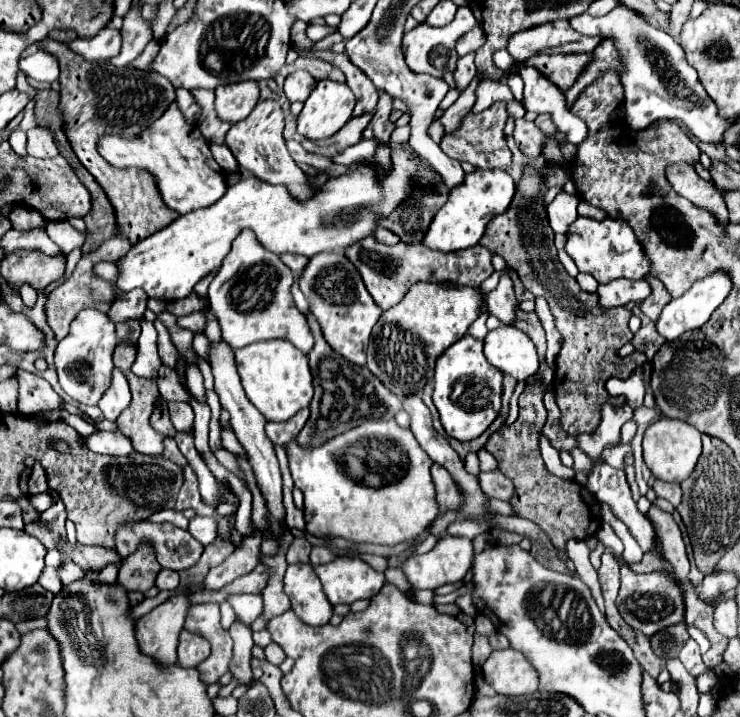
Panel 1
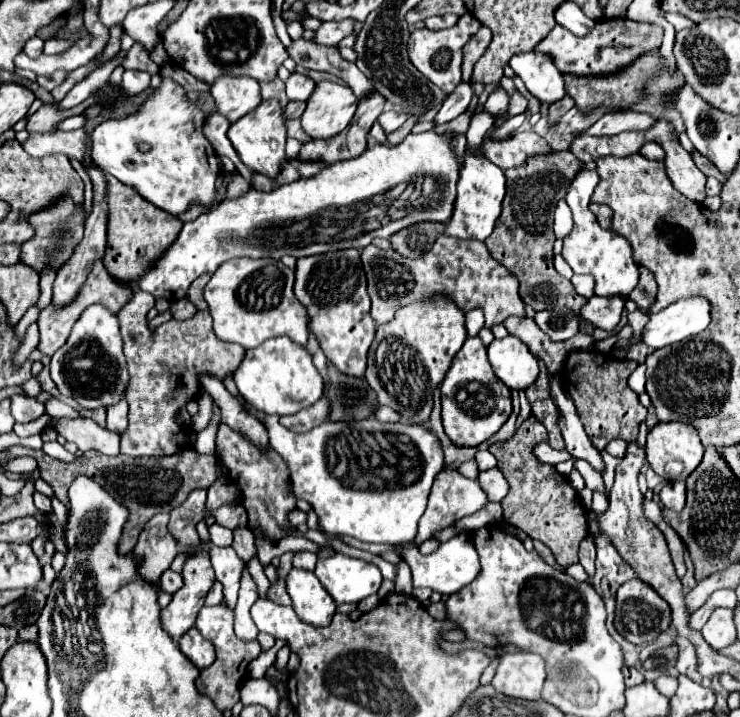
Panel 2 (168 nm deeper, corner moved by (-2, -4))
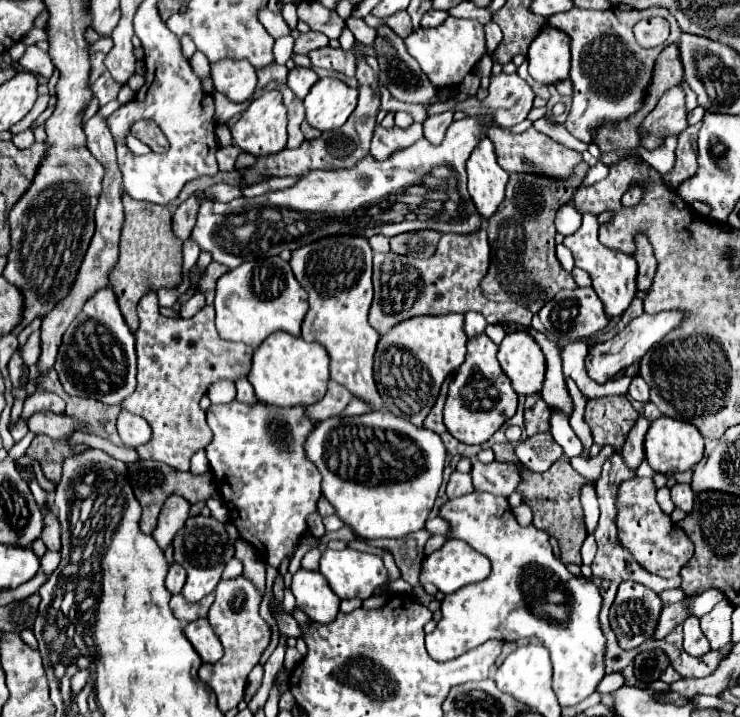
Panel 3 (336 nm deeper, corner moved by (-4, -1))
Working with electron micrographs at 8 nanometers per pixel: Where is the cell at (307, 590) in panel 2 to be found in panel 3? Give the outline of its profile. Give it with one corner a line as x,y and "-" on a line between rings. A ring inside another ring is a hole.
300,568
292,578
292,592
296,596
296,606
314,622
328,624
338,614
340,598
332,594
328,582
320,572
310,572

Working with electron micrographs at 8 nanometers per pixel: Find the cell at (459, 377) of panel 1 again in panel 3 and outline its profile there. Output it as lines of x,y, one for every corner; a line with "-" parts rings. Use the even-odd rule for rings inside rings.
486,334
470,338
466,360
450,382
444,404
444,424
450,434
464,444
484,444
516,412
518,396
496,360
496,350
498,346

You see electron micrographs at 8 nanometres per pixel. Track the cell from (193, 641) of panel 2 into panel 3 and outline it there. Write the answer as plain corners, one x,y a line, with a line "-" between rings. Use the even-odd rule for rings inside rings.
194,620
184,628
186,638
190,640
190,644
194,646
194,650
200,654
202,662
216,662
222,656
222,644
218,640
218,636
214,634
214,630
210,628
208,620

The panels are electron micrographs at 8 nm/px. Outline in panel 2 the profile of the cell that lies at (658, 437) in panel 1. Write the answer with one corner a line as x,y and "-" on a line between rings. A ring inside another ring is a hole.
658,423
648,431
648,441
646,441
646,459
650,467
664,477
666,481
676,481
676,479
686,479
696,465
700,465
704,447
700,443
698,431
690,423

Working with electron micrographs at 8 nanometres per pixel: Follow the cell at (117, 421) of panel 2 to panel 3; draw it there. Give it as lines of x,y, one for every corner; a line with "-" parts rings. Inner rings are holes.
124,408
120,410
120,418
118,418
116,426
118,426
118,434
120,434
122,442
128,448
140,446
140,444
150,440
150,426
148,426
148,422
144,418
140,418
140,416
130,414

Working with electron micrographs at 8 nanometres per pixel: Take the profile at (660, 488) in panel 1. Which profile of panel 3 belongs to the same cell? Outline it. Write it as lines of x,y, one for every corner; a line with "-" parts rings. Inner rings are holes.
674,484
670,488
670,494
672,494
672,502
676,504
676,508
688,512
692,510
692,502
694,502
694,492
690,488
690,484

